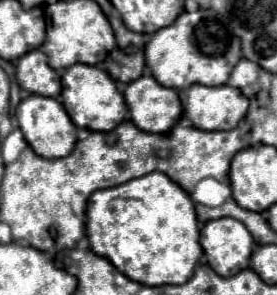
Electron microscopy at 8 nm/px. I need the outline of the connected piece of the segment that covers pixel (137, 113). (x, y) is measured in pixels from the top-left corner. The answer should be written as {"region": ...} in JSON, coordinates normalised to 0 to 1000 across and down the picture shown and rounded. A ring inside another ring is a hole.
{"region":[[[523,251],[480,271],[451,305],[451,346],[495,434],[552,454],[610,447],[657,390],[657,356],[632,305],[581,292]]]}

